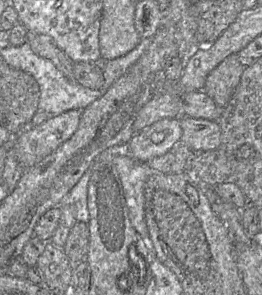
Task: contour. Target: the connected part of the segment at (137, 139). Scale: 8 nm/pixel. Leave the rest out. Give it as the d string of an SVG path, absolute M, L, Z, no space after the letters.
M180 117L163 118L135 133L124 151L138 161L148 162L166 154L182 136Z

